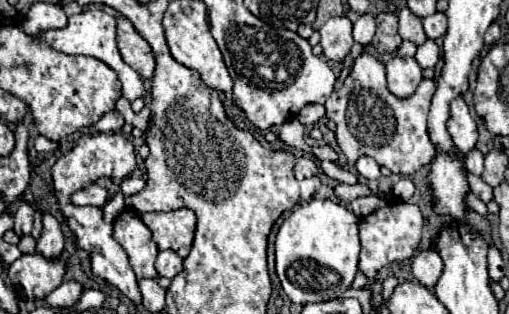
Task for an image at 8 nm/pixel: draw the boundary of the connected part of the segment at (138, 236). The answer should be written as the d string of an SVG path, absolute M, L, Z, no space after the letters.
M125 209L113 229L115 239L123 245L123 249L129 255L129 263L135 271L135 275L141 277L157 277L157 271L153 267L157 257L157 245L151 241L151 231L143 225L139 215L131 209Z

